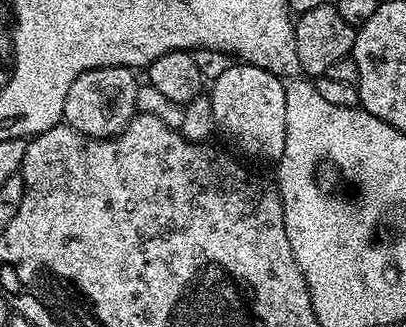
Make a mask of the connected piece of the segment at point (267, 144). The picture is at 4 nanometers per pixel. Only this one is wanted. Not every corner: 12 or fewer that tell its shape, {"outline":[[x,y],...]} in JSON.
{"outline":[[229,64],[211,83],[217,131],[248,158],[286,147],[285,83]]}

